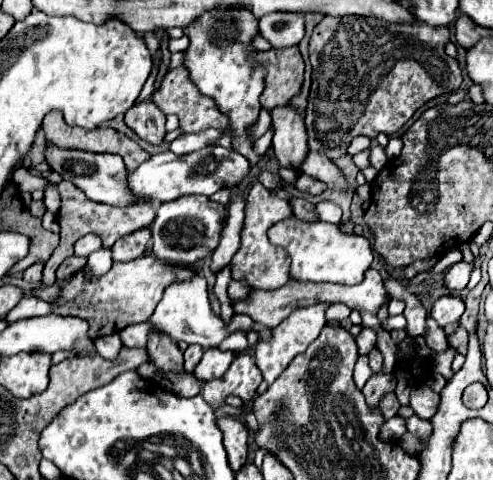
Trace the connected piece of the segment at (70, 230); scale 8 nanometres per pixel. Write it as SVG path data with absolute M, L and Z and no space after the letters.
M61 181L59 183L59 193L61 193L61 209L59 209L59 237L61 237L61 243L59 247L53 251L53 255L49 257L49 261L45 263L45 269L43 269L43 285L53 285L55 283L55 271L57 267L73 255L73 245L79 237L87 235L87 233L95 233L103 239L103 245L105 247L111 247L119 237L125 237L137 229L145 229L153 223L155 219L155 207L151 203L135 203L135 205L129 205L129 207L111 207L111 205L103 205L103 203L95 203L91 199L85 197L85 193L81 189L77 189L71 181Z

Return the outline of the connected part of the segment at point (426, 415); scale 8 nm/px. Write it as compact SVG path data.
M419 383L411 389L411 409L419 419L431 419L439 407L439 393L435 393L427 383Z

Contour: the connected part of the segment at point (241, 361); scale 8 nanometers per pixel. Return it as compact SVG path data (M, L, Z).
M241 353L239 357L235 357L235 361L231 363L223 377L207 381L203 385L201 395L213 409L223 405L227 395L237 395L245 403L249 403L261 381L263 377L259 373L259 367L255 365L255 359L249 353Z

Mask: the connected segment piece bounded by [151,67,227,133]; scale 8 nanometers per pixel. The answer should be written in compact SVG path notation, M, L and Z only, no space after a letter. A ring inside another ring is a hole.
M177 67L177 69L171 69L163 79L161 79L161 85L159 89L153 91L153 103L165 113L165 115L177 115L179 117L179 123L181 123L181 129L183 133L195 133L195 131L201 131L201 129L207 129L207 127L215 127L215 129L225 129L227 127L227 117L215 107L215 103L207 97L203 97L199 93L199 89L195 87L195 83L191 83L189 79L189 73L185 67Z

